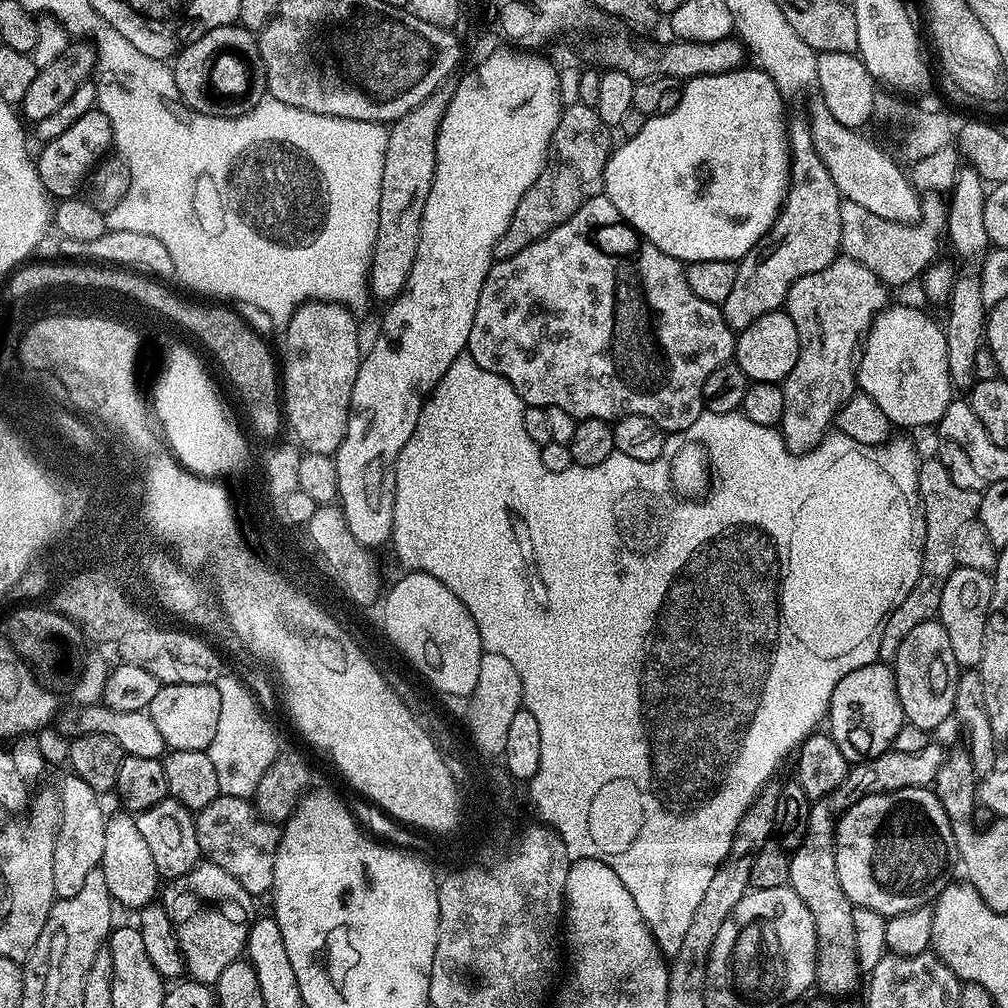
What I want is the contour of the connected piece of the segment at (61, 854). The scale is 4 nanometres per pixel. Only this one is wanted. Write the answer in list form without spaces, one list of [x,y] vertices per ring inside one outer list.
[[[74,774],[64,779],[61,788],[58,788],[60,819],[54,850],[54,890],[57,899],[65,900],[78,894],[90,870],[100,865],[107,824],[100,800],[99,793]]]

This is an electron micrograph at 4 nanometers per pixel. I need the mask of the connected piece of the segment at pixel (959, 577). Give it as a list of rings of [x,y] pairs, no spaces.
[[[959,566],[944,579],[938,619],[950,638],[950,647],[954,649],[954,658],[961,669],[979,669],[982,662],[982,646],[992,601],[992,582],[993,577],[987,572]]]

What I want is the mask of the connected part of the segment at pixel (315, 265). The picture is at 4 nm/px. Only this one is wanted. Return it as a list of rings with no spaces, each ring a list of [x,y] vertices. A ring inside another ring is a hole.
[[[110,28],[110,34],[105,40],[95,42],[94,44],[94,76],[98,81],[99,87],[102,89],[102,110],[110,118],[115,151],[120,151],[117,152],[119,159],[124,160],[126,166],[130,166],[130,190],[126,190],[126,198],[122,198],[122,202],[118,206],[114,206],[114,210],[110,210],[106,214],[109,232],[131,230],[133,234],[150,234],[154,238],[158,238],[158,242],[162,242],[162,246],[166,246],[166,251],[170,253],[175,279],[178,278],[186,287],[193,288],[196,292],[201,292],[199,295],[204,298],[219,298],[224,302],[241,300],[242,303],[249,304],[250,307],[257,308],[260,312],[265,312],[274,323],[280,324],[279,326],[286,326],[290,322],[292,315],[295,314],[297,308],[305,302],[330,300],[337,304],[345,305],[349,309],[357,310],[356,308],[362,307],[367,300],[370,300],[372,247],[378,234],[378,202],[380,201],[380,187],[382,186],[382,166],[386,158],[386,142],[388,141],[388,128],[383,123],[374,120],[347,120],[346,118],[338,118],[337,116],[314,114],[301,108],[286,106],[286,102],[278,102],[271,98],[261,100],[260,104],[254,106],[254,110],[250,110],[246,115],[235,116],[229,120],[225,116],[207,116],[201,112],[194,112],[181,100],[178,94],[178,86],[174,82],[174,74],[172,73],[171,67],[163,60],[150,58],[150,54],[142,54],[142,50],[138,50],[138,46],[134,46],[131,42],[126,42],[126,38],[122,38],[122,34],[118,34],[118,30],[114,30],[113,28]]]

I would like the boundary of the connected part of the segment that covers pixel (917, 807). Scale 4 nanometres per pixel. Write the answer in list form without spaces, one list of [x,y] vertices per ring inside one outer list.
[[[931,787],[903,788],[902,790],[894,790],[893,792],[870,794],[857,800],[849,808],[843,809],[842,815],[837,819],[836,869],[838,870],[838,882],[842,882],[842,890],[846,890],[846,898],[850,898],[850,902],[855,907],[874,910],[878,914],[882,914],[885,918],[897,916],[915,908],[923,908],[929,902],[935,901],[936,897],[939,896],[946,883],[944,871],[948,868],[948,848],[950,852],[952,847],[952,824],[948,821],[948,815],[942,806],[942,802],[937,798],[935,791]]]

